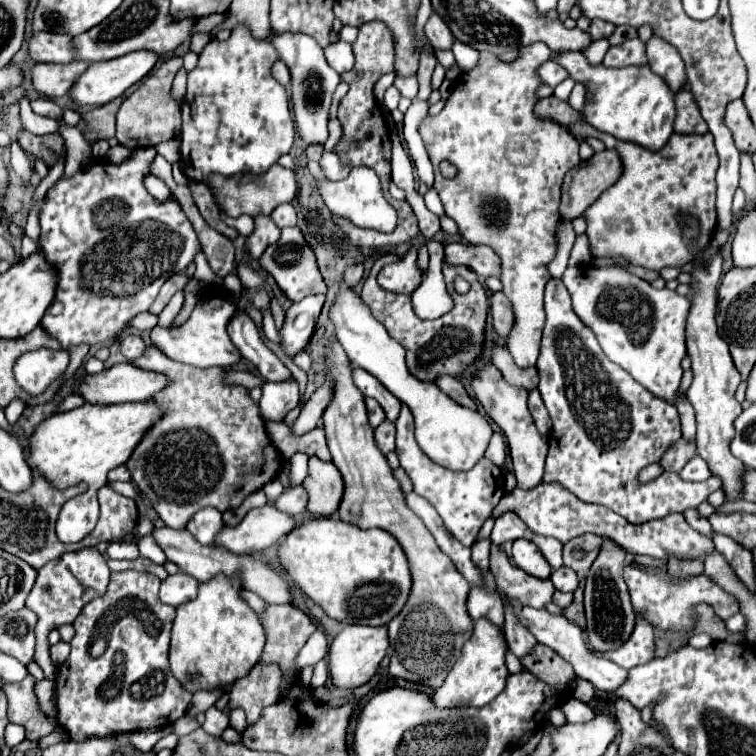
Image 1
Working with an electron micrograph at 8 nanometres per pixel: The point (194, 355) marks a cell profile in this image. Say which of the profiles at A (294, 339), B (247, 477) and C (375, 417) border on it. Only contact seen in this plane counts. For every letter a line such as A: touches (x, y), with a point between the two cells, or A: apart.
A: apart
B: touches (186, 363)
C: apart

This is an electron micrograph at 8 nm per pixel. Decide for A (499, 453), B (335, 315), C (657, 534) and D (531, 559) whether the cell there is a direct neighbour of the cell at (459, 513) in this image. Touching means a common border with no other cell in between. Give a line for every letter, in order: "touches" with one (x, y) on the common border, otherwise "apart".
A: touches (492, 462)
B: touches (424, 451)
C: touches (496, 505)
D: apart

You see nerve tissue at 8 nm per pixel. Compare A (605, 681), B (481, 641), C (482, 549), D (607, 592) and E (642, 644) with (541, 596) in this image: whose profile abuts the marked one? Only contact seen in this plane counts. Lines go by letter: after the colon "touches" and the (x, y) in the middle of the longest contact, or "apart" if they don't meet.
A: touches (531, 606)
B: apart
C: touches (488, 556)
D: apart
E: apart

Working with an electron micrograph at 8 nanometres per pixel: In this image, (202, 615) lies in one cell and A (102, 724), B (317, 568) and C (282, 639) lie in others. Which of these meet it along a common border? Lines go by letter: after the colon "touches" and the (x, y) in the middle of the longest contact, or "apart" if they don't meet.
A: touches (169, 660)
B: apart
C: touches (265, 637)

